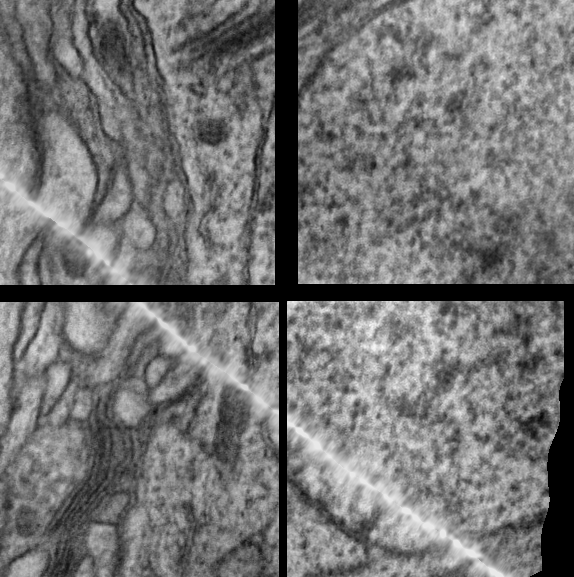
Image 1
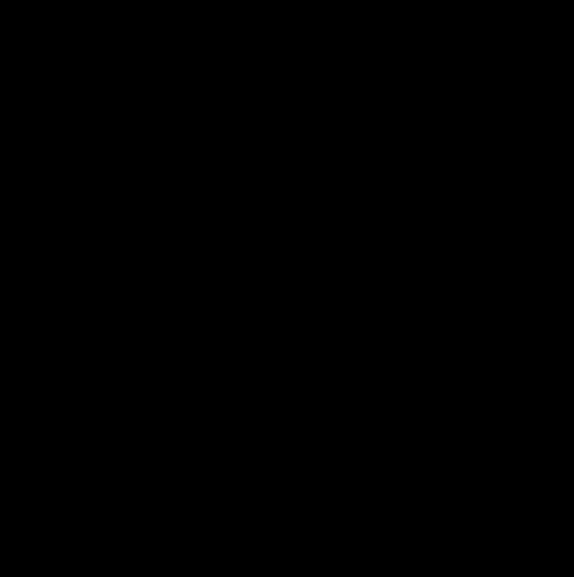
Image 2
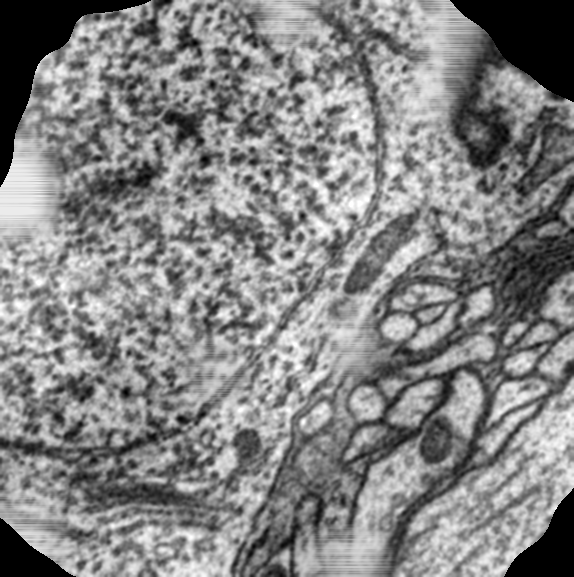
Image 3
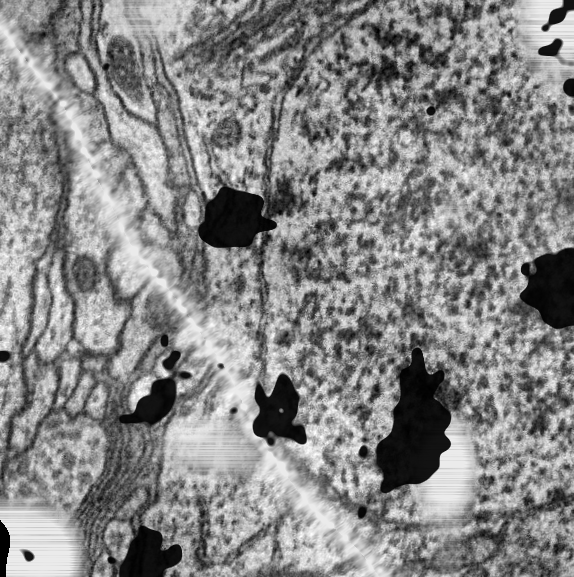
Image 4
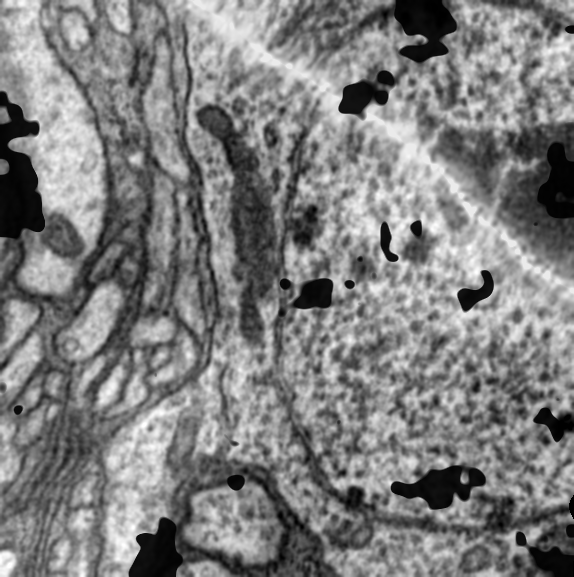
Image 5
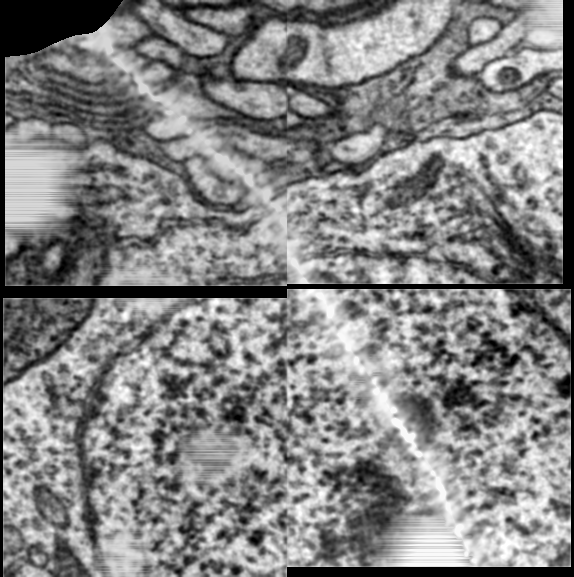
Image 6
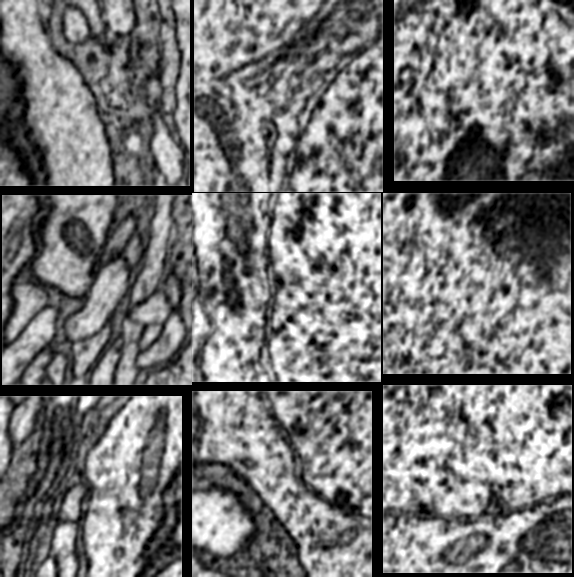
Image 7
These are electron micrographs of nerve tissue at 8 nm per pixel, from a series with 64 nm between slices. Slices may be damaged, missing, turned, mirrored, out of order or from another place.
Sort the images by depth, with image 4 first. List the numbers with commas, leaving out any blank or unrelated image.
4, 1, 3, 6, 7, 5

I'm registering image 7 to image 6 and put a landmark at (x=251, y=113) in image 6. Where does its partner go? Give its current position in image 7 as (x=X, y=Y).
(x=122, y=290)

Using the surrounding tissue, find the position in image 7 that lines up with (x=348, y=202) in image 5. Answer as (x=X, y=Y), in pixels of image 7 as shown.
(x=345, y=209)

